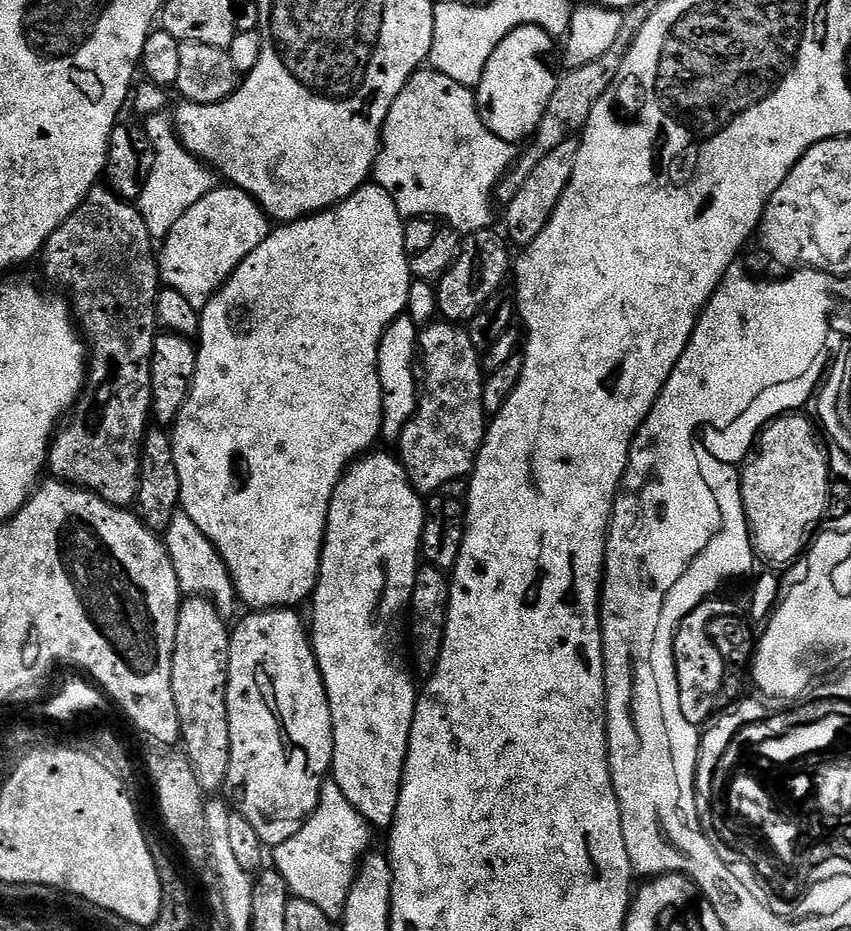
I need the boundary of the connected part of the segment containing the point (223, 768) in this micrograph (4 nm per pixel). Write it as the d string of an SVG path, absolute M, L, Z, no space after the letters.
M190 596L180 605L178 614L178 630L176 631L176 645L174 646L174 658L172 659L172 689L174 690L174 700L178 706L178 716L180 718L180 732L182 735L182 748L192 767L196 769L196 777L200 787L205 793L216 794L219 788L223 789L228 783L228 771L230 770L230 718L228 717L228 651L232 645L229 621L221 614L219 607L209 597Z

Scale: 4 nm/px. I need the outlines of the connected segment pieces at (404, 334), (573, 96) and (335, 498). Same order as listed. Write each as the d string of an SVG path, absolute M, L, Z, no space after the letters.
M407 315L399 316L383 334L378 350L379 384L383 394L383 426L381 439L392 445L399 443L406 422L413 417L419 404L420 382L414 366L418 364L420 328Z
M642 2L638 6L627 9L623 13L622 30L618 30L618 38L614 38L614 46L610 46L610 50L606 50L606 54L602 54L602 58L594 58L594 62L589 62L586 66L578 64L569 67L567 69L569 72L565 76L563 73L557 79L554 98L550 98L550 106L546 106L546 114L531 137L530 143L527 145L529 148L525 152L519 153L514 167L495 190L494 200L497 205L506 206L510 202L514 202L514 194L518 194L518 190L522 190L526 178L530 178L530 174L534 174L538 162L542 162L542 158L546 158L546 154L550 154L550 150L558 150L558 146L562 146L562 142L579 137L583 133L598 98L602 98L602 94L606 94L606 90L610 90L615 84L620 61L626 58L637 34L642 30L646 20L650 18L652 9L653 5L648 2Z
M369 451L355 461L332 495L328 525L324 531L320 576L310 600L310 639L328 691L332 715L334 754L331 779L368 819L373 829L388 830L396 819L418 699L418 684L416 688L409 661L408 664L404 661L404 648L400 645L400 624L392 619L403 612L405 615L412 603L416 573L422 567L426 504L420 501L423 500L421 493L412 488L399 459L393 453L391 456L388 452L376 451Z

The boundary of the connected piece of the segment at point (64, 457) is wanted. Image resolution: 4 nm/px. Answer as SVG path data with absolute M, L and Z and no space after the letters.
M97 186L90 190L82 206L78 206L78 210L74 210L74 214L50 234L42 249L43 256L45 278L68 291L66 296L74 319L90 345L84 391L76 401L67 421L69 424L63 425L64 433L62 428L50 449L51 475L66 484L85 488L114 506L131 509L138 494L144 437L148 434L152 416L150 366L158 335L156 299L162 287L157 249L135 203L123 200L107 186Z

